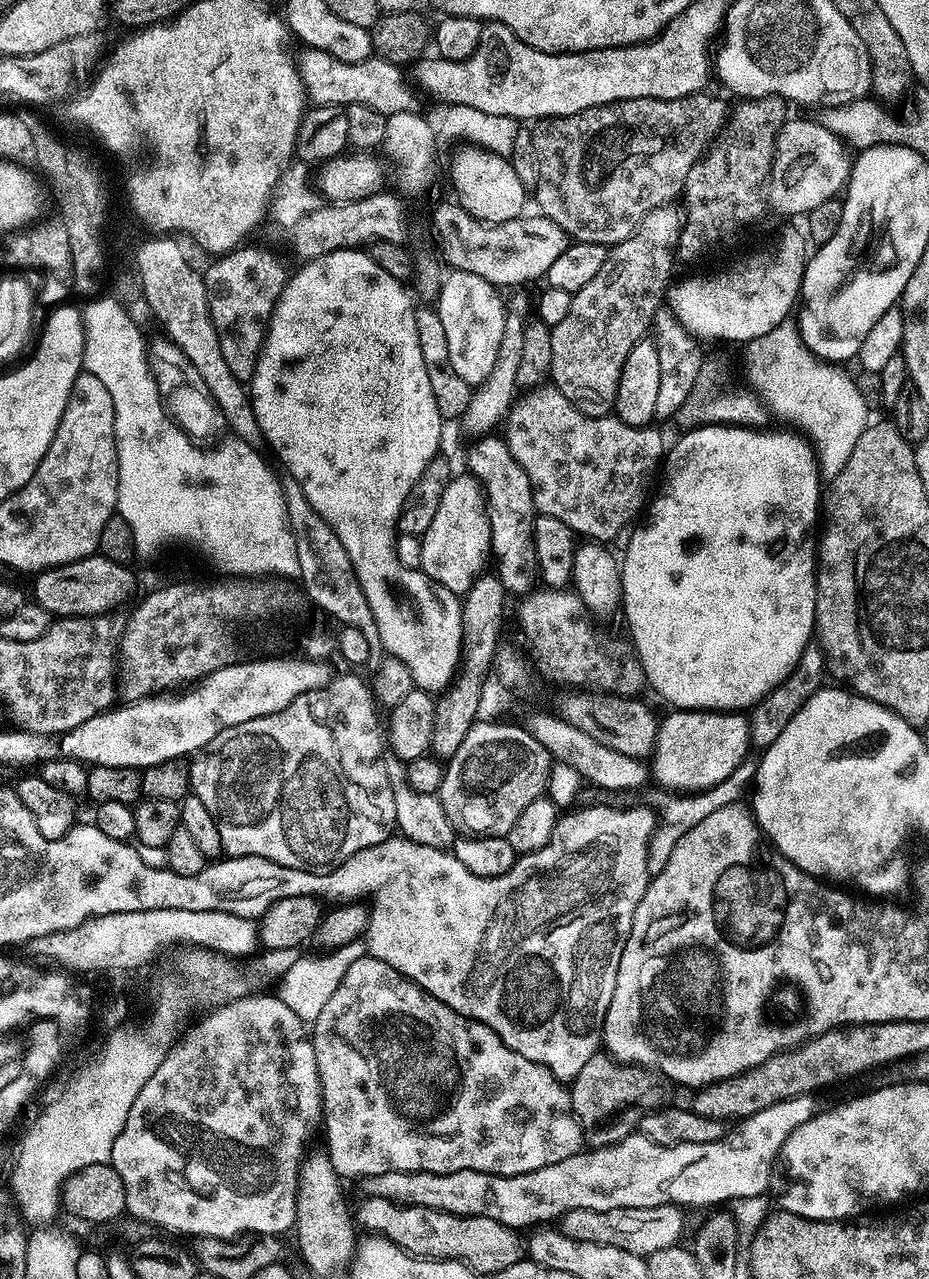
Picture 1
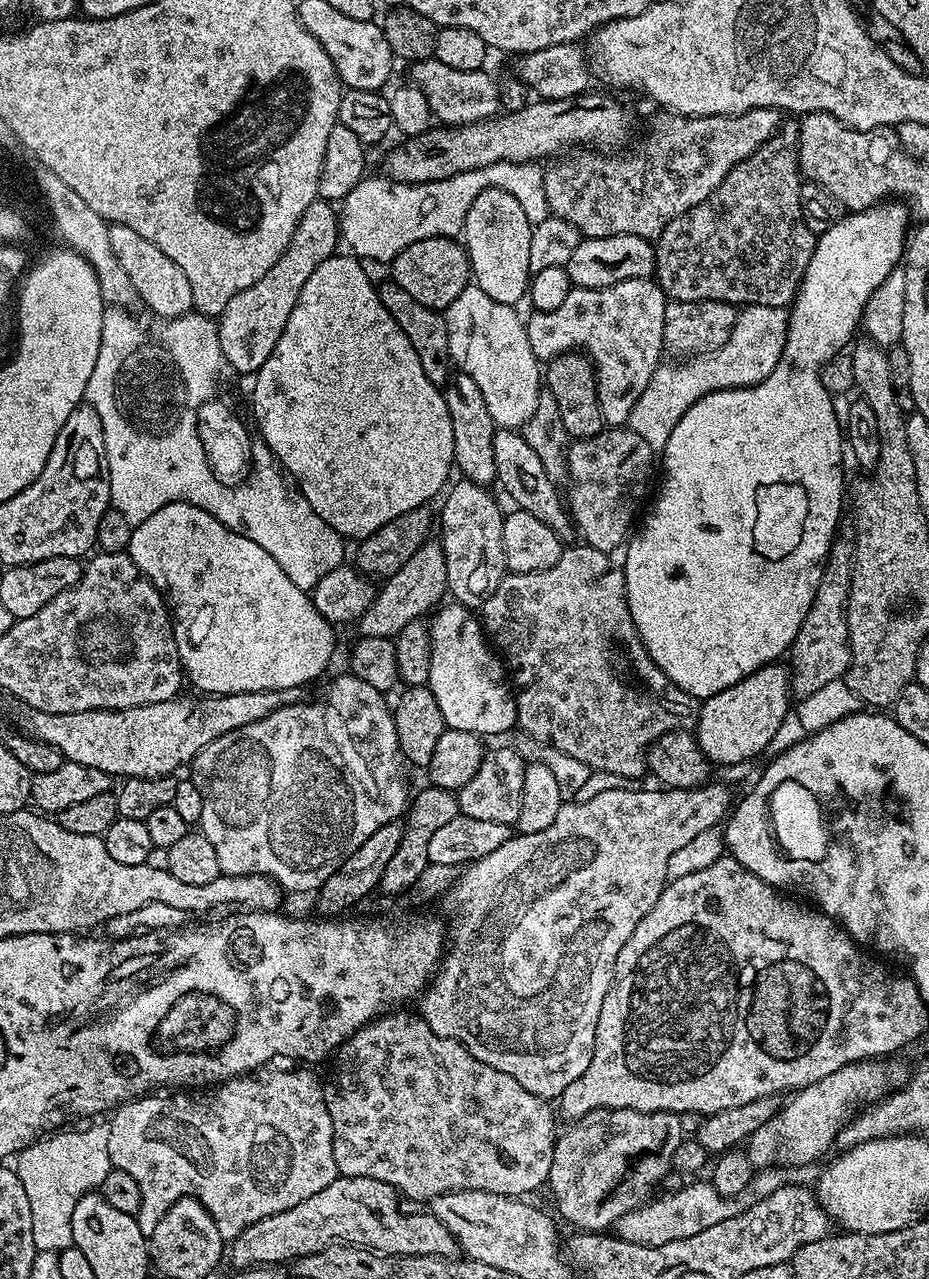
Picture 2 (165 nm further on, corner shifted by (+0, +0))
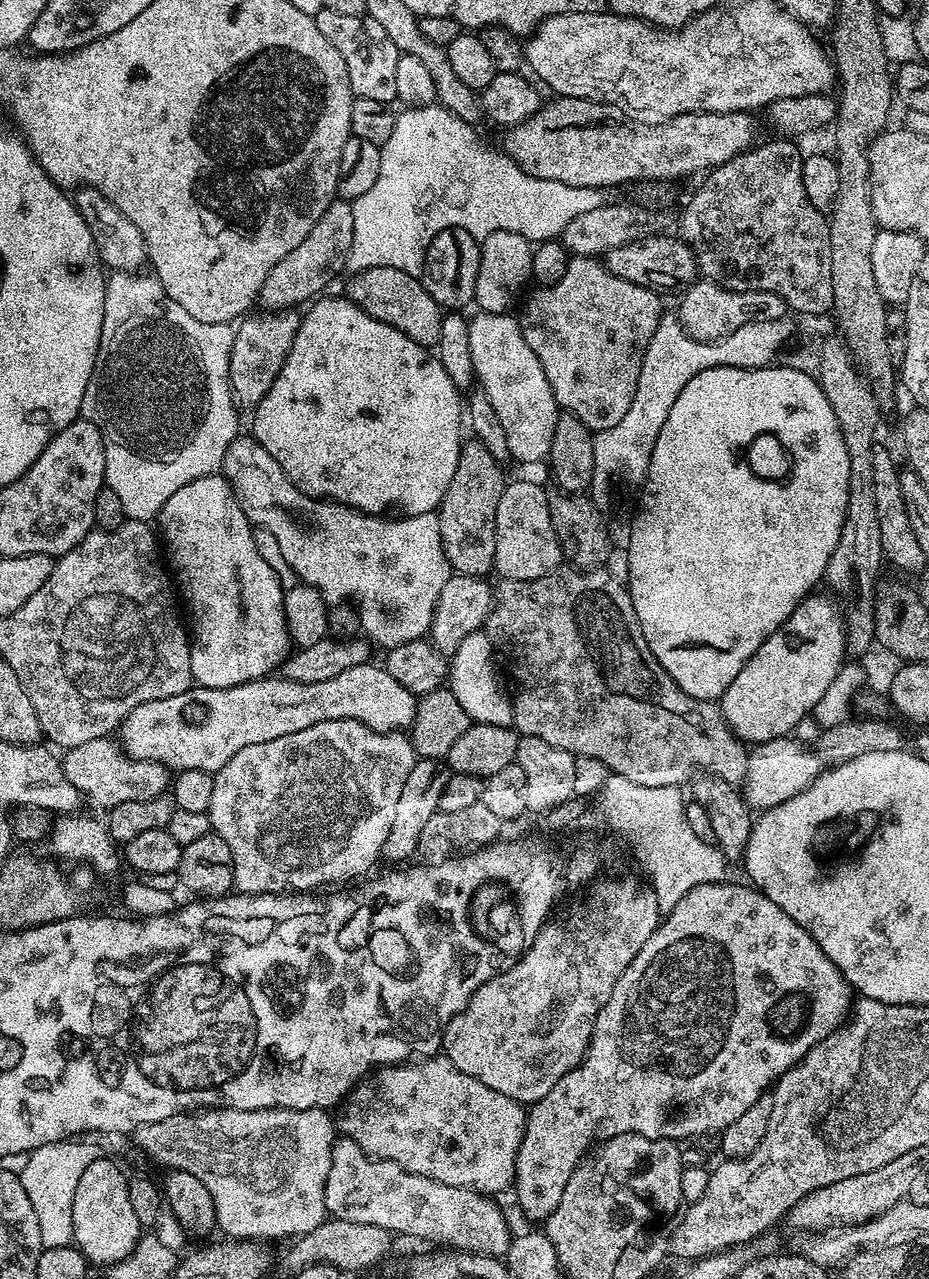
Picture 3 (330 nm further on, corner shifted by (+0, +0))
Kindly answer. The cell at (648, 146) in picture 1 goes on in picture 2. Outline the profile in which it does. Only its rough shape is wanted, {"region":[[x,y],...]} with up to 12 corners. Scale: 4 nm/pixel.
{"region":[[667,110],[629,156],[576,150],[544,172],[584,238],[652,240],[782,123]]}

